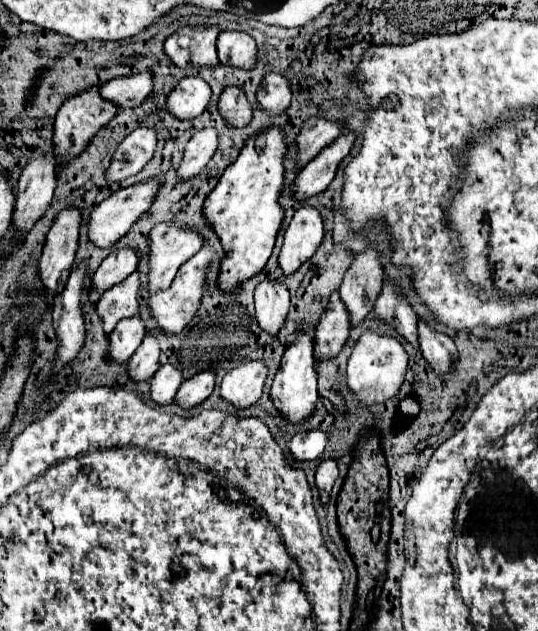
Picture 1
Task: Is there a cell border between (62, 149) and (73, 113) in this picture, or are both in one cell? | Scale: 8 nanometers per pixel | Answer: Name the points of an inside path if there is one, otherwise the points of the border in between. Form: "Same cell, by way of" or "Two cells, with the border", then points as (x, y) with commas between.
Same cell, by way of (64, 139), (63, 113)

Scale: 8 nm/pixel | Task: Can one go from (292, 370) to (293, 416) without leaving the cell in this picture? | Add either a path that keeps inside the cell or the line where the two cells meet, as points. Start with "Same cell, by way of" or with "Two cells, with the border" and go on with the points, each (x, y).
Same cell, by way of (295, 393)

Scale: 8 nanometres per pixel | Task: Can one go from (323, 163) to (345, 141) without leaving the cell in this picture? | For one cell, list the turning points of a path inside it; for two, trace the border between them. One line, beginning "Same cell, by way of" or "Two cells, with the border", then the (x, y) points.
Same cell, by way of (332, 155)

